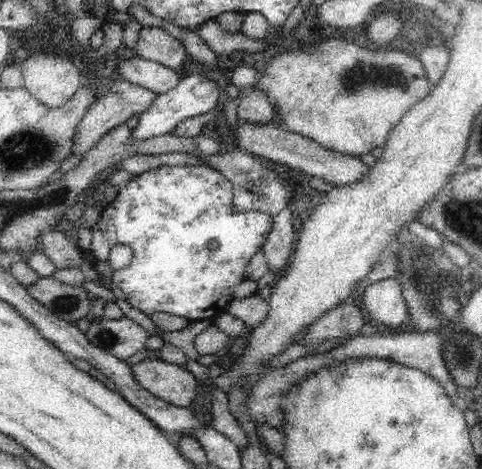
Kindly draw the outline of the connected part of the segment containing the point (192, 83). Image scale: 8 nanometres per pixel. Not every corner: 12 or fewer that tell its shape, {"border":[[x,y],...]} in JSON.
{"border":[[208,75],[180,79],[139,114],[129,140],[153,140],[178,122],[212,111]]}

